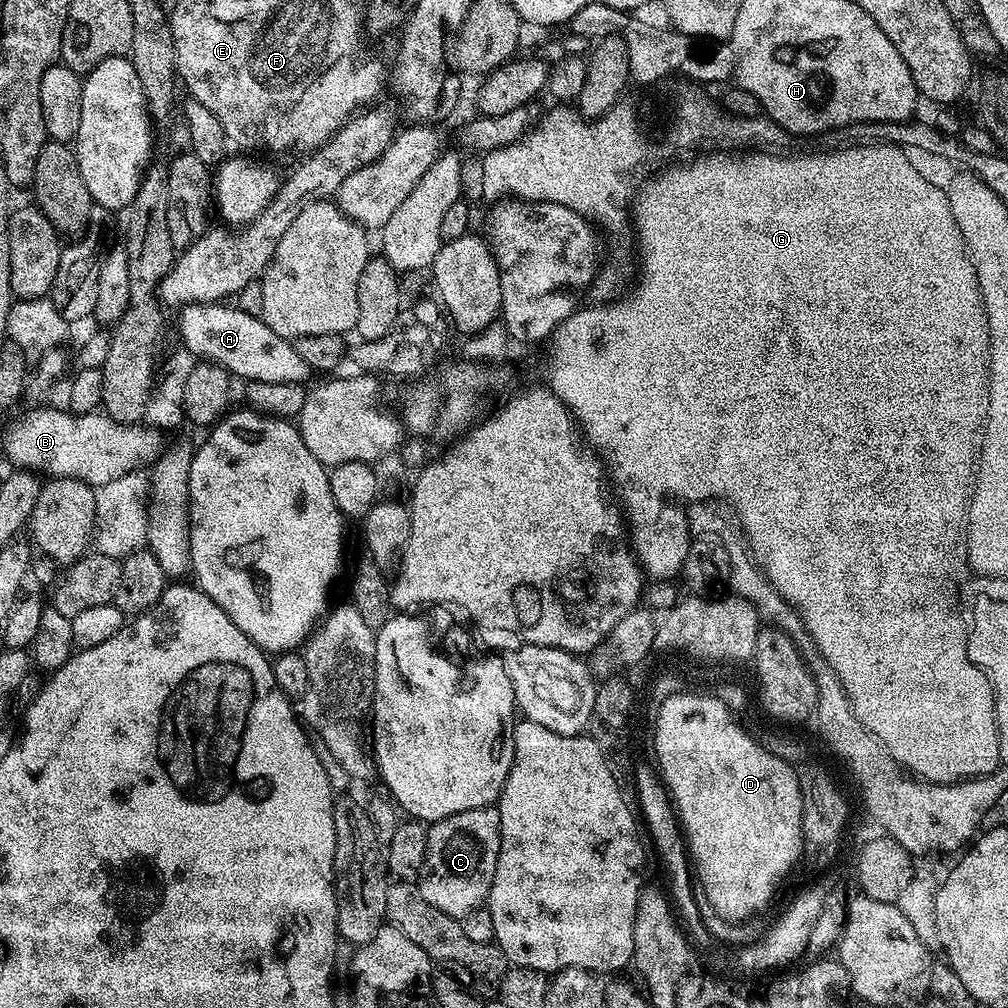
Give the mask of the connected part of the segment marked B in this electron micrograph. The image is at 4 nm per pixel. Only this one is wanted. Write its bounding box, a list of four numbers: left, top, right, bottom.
[4,408,166,486]

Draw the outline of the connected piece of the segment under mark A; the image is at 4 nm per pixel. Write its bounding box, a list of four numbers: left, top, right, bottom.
[178,304,312,383]

